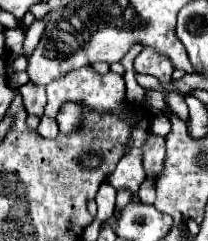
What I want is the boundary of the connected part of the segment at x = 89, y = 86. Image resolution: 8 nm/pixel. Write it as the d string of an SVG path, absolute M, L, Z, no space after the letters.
M84 66L80 70L74 70L58 80L54 80L50 86L46 86L48 90L48 116L56 118L58 108L64 102L86 102L88 108L94 108L98 112L120 112L126 110L126 88L124 88L124 78L116 72L108 72L108 74L98 74L94 72L92 66Z

